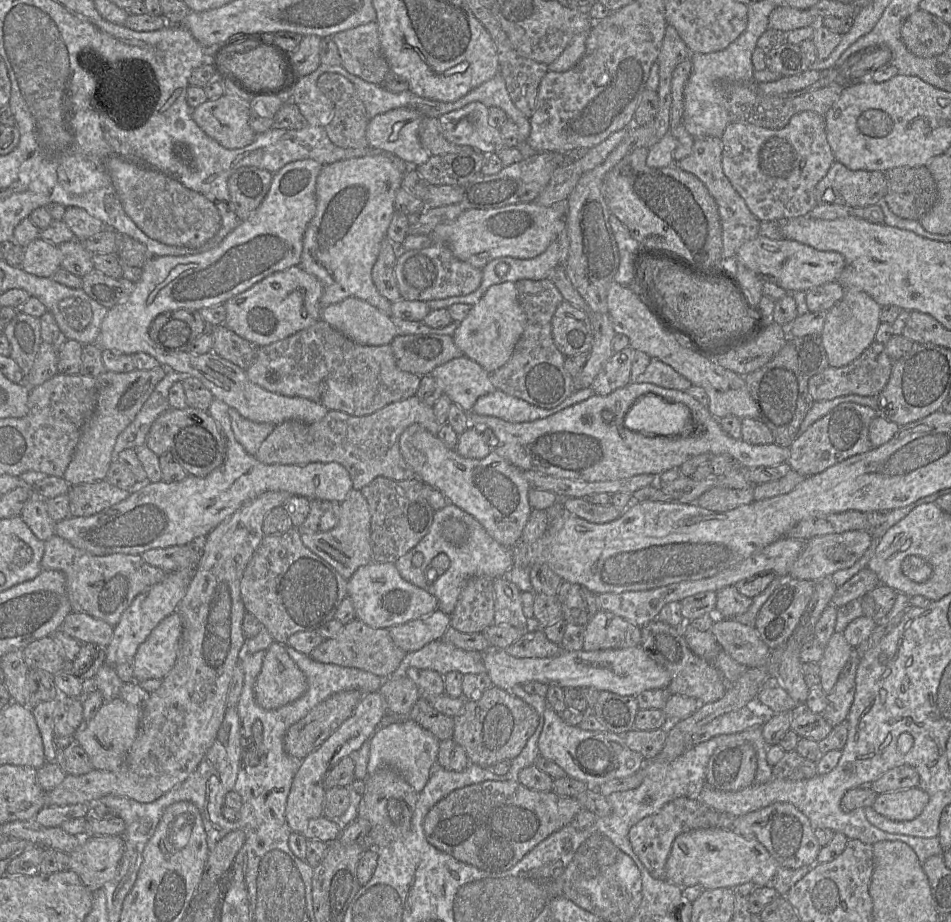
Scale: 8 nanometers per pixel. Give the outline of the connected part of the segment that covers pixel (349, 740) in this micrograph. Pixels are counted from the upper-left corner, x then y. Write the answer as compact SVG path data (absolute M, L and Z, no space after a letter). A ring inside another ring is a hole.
M379 691L367 693L359 702L353 715L348 718L318 749L303 759L294 777L286 805L286 820L292 832L302 834L309 821L323 816L326 789L323 780L327 773L343 758L350 756L369 741L382 719L387 714L387 706Z

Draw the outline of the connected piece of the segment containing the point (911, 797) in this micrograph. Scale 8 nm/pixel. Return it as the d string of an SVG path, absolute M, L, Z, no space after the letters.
M919 787L879 794L871 806L892 821L910 821L921 814L929 795Z

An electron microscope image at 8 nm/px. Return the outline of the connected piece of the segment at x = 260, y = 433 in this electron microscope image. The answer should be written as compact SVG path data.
M232 407L229 408L229 415L237 441L247 453L255 456L263 441L271 434L276 425L250 421Z

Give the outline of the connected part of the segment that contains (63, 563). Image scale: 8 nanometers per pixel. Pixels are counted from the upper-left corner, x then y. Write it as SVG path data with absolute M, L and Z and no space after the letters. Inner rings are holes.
M56 534L45 542L41 566L42 570L64 573L72 612L87 613L113 627L139 594L167 576L167 572L162 569L147 564L141 555L118 553L94 556Z

